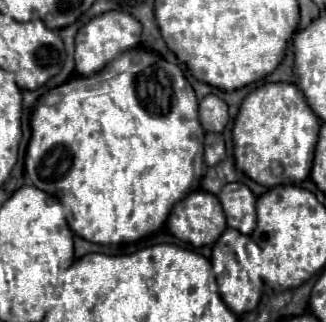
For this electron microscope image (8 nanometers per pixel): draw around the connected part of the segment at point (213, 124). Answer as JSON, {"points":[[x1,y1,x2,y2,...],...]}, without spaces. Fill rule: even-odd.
{"points":[[217,94,205,96,199,102,199,120,207,132,221,132,229,120,227,104]]}

